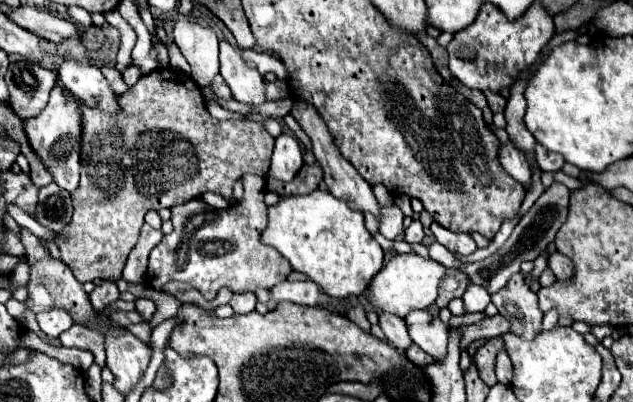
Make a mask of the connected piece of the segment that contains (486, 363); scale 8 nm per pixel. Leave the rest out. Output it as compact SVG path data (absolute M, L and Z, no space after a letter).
M490 338L484 346L478 348L478 352L474 354L474 364L478 368L478 374L480 378L488 384L488 386L494 386L498 380L496 380L496 374L494 374L494 358L496 354L504 348L502 344L502 338Z

